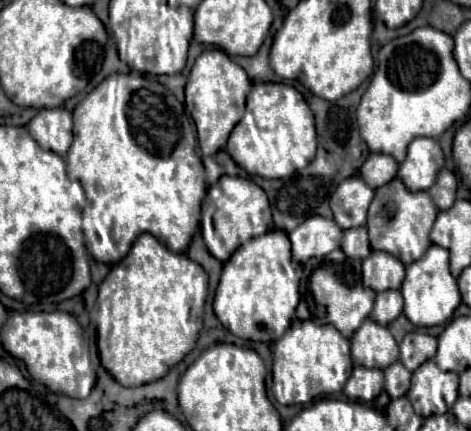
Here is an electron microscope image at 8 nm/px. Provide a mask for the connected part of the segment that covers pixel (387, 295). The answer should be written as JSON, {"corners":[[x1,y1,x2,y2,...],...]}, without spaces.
{"corners":[[387,290,387,292,379,292,371,318,381,324,387,326,389,322,393,322,399,314,403,312,403,300,401,300,401,292,399,290]]}

